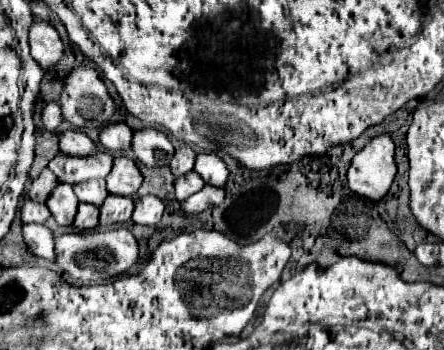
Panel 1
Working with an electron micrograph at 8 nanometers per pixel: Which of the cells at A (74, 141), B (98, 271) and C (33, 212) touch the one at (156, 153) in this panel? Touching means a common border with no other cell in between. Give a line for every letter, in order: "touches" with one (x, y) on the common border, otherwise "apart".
A: apart
B: apart
C: apart

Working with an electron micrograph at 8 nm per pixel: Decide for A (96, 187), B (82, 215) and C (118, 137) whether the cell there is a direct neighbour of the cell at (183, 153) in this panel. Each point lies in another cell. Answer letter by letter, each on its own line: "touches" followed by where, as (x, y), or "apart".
A: apart
B: apart
C: apart

